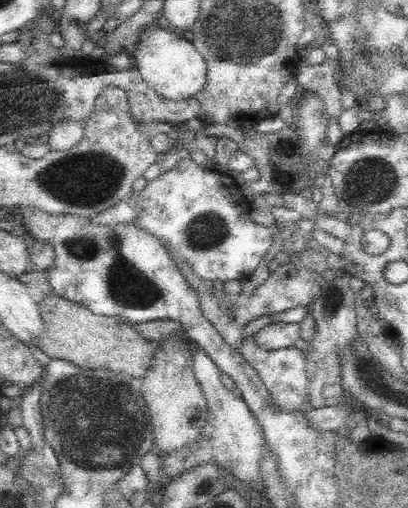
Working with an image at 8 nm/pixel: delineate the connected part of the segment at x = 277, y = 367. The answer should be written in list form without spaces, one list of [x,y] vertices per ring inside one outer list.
[[[245,336],[241,348],[238,350],[260,375],[262,382],[272,397],[274,405],[285,411],[296,412],[307,407],[309,397],[309,380],[307,380],[308,362],[305,353],[295,346],[277,351],[265,350],[256,345],[252,336]]]

